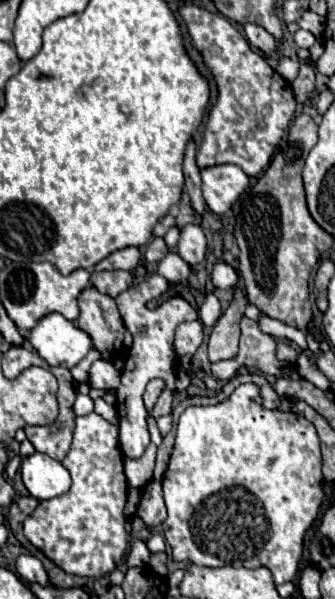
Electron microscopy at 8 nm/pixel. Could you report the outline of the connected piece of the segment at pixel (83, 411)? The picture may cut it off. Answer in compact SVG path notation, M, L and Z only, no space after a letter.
M78 394L76 396L76 402L74 402L74 414L76 416L86 416L86 414L90 414L94 410L94 402L90 400L90 396L88 394Z

